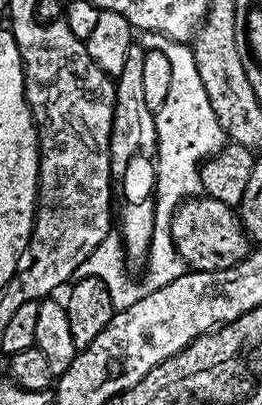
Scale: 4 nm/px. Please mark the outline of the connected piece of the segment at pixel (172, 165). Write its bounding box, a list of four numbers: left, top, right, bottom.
[76,32,226,310]

